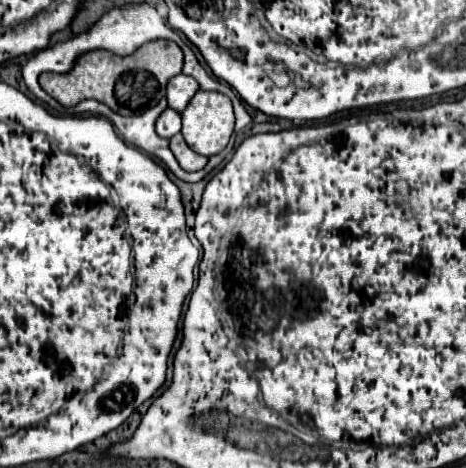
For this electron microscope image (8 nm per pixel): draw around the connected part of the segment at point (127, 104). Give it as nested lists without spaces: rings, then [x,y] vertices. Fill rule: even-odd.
[[[159,39],[145,43],[129,57],[119,57],[105,49],[87,51],[77,57],[69,73],[41,73],[39,83],[49,95],[53,95],[65,107],[73,107],[85,99],[95,99],[105,103],[119,115],[133,115],[149,107],[155,107],[165,97],[167,81],[179,75],[181,69],[183,51],[175,43]]]

